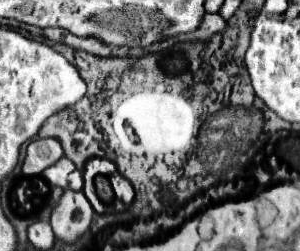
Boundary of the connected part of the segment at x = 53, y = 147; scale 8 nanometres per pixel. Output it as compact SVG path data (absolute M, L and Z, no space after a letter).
M37 138L27 146L27 156L23 160L21 172L25 176L41 174L45 168L55 164L63 156L63 148L55 138Z

